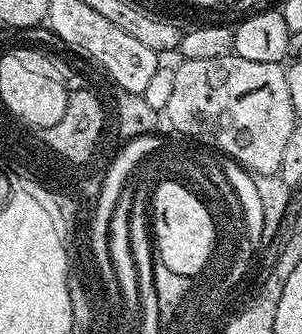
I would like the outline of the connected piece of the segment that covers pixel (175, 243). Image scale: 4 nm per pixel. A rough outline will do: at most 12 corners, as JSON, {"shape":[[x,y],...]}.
{"shape":[[180,186],[152,191],[155,254],[184,275],[205,263],[209,218]]}

